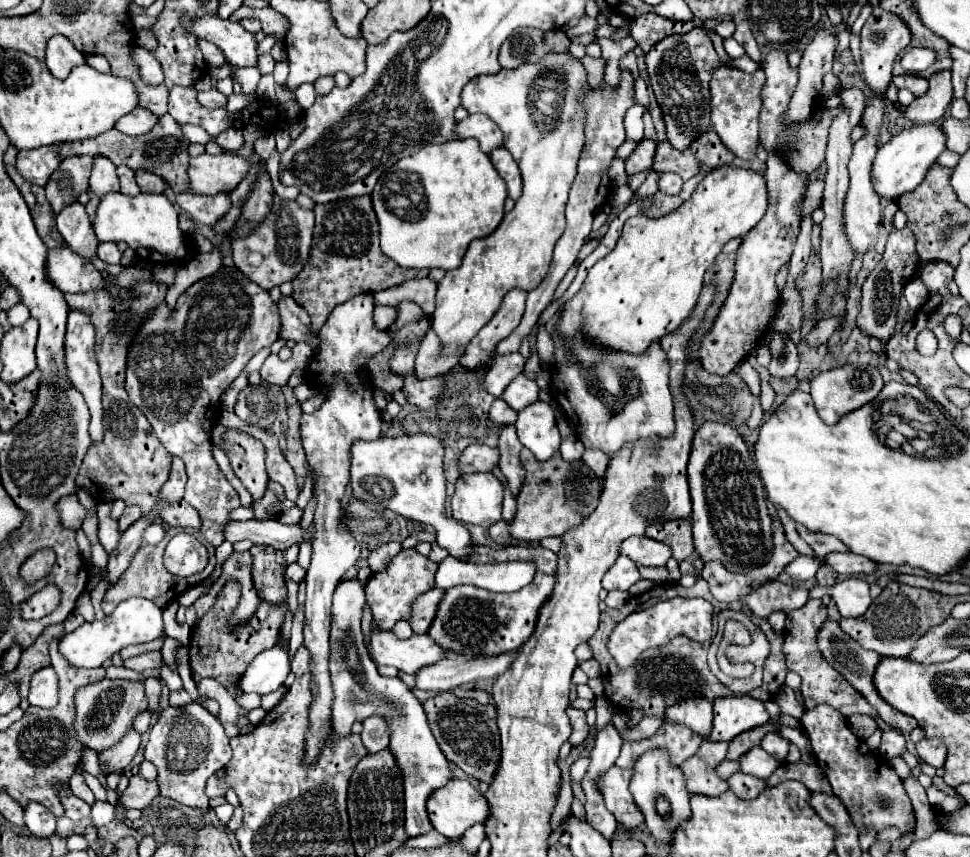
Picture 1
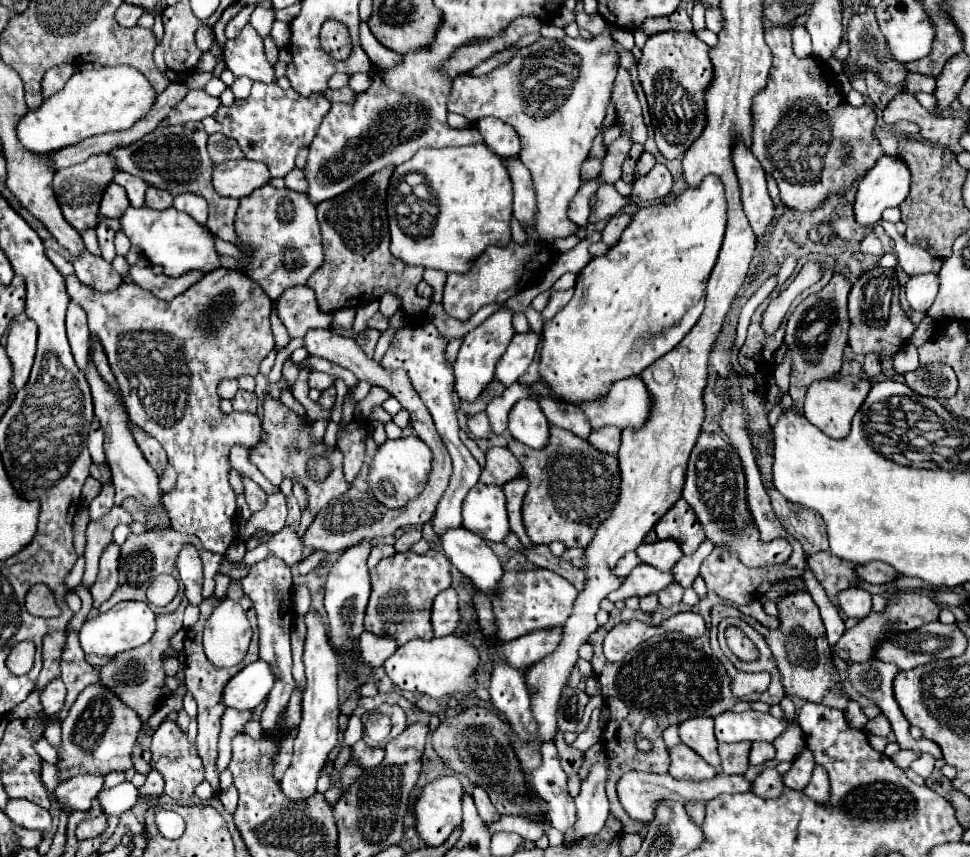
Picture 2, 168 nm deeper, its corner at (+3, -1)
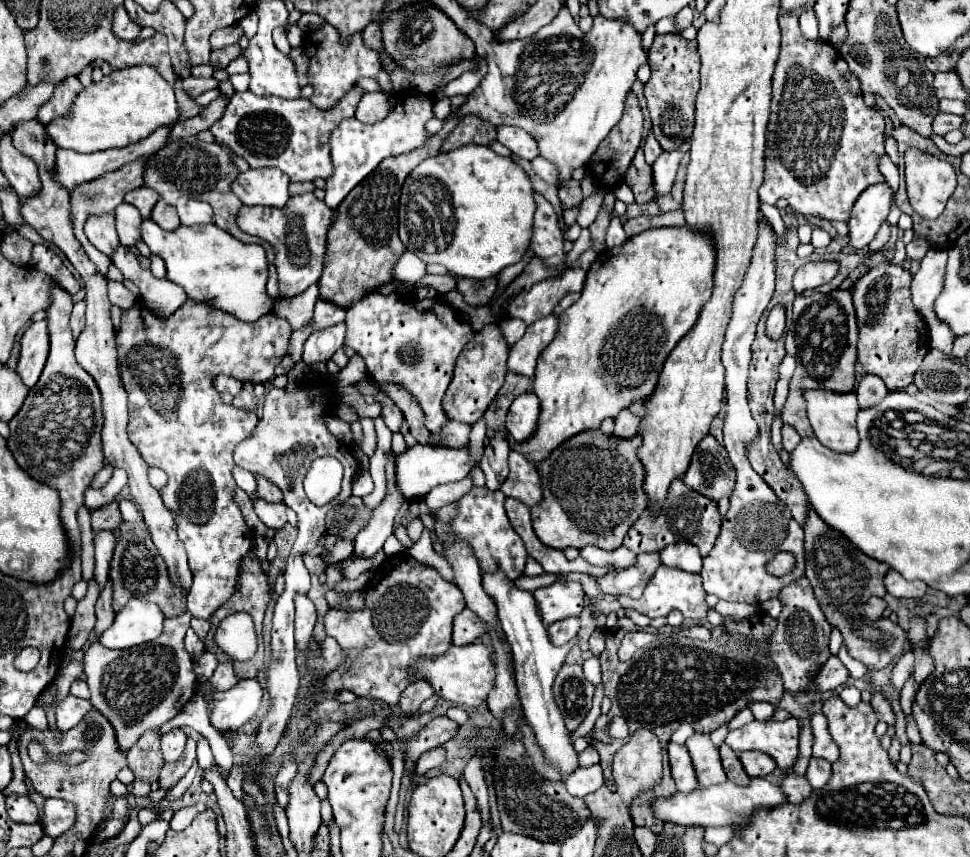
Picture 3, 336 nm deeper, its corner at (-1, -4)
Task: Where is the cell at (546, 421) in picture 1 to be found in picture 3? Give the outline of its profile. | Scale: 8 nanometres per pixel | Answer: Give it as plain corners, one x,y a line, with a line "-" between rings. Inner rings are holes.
535,394
517,396
507,414
507,432
517,442
529,440
537,430
539,412
541,412
541,402

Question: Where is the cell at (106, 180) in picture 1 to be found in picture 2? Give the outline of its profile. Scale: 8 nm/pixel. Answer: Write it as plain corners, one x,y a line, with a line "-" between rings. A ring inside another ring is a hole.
111,183
105,193
103,193
103,201
101,201
101,215
109,217
109,219
119,219
123,217
123,209
129,207
125,189

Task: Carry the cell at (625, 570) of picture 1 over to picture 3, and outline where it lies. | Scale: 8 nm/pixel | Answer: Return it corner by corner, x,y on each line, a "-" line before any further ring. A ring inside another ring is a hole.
659,566
657,572
651,576
649,584
645,586
645,592
641,598
633,600
629,596
619,596
617,598
619,604
623,608
633,608
641,614
647,614
649,618
657,618
657,616
667,616
673,608
681,610
681,614
685,618
705,618
709,606
705,602
705,592
701,586
701,576
699,574
689,574
689,572
679,572
677,568
667,568
667,566

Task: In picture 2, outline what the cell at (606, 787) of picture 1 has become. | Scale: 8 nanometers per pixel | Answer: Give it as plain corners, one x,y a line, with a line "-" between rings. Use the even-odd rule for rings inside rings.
629,771
619,779
617,785
617,793
619,793
619,801
625,807
627,815
631,819
649,823
651,817
655,817
655,805
663,803
663,801
675,801
675,803
707,803
711,799
715,799
717,795
723,793
747,793
753,789
753,783
747,781
741,775
717,775
711,781
679,781
673,779
669,773
665,775
655,775
655,773
641,773
641,771

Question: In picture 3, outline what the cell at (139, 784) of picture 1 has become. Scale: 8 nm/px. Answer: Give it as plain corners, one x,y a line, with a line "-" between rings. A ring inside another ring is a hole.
189,736
189,738
187,738
187,746
185,746
183,756
181,756
175,764
165,764
165,766
161,768
159,786
161,786
163,790
175,786
175,784
185,776
185,772
191,768
193,760
195,760
195,740

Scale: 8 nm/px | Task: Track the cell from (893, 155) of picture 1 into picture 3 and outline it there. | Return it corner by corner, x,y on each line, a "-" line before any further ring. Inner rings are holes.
887,182
875,184
859,196
849,220
849,238
853,250
863,250
879,232
893,202
893,188

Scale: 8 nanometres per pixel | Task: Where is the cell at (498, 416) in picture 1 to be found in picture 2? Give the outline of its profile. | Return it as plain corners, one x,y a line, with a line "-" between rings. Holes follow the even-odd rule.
479,413
467,421
467,429
477,437
477,439
487,439
491,435
491,425
485,413

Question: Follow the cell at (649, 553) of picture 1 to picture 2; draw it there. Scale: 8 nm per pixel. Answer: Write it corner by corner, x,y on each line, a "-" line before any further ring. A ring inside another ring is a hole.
673,539
657,541
657,543
643,543
635,551
639,559
647,565
653,565
661,571
673,569
673,565
683,557
683,551
679,551
679,543

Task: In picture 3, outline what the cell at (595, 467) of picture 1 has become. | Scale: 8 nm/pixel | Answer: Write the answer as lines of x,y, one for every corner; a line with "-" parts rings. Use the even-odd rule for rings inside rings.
623,410
617,414
615,418
615,430
613,430
613,436
619,436
623,440
629,440
637,434
637,428
639,428
639,416

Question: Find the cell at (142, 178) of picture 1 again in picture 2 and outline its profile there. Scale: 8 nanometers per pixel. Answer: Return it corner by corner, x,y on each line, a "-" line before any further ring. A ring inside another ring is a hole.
149,187
147,189
147,201
145,201
145,205
151,207
151,209
157,209
157,211
169,209
173,205
173,195
171,193
165,193
163,189

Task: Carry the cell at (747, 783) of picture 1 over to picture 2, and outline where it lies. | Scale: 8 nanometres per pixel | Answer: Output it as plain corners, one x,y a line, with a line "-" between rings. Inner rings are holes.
767,767
763,769
757,779
753,781
753,793
759,797
781,797
785,785
783,785
783,775
777,773
775,767

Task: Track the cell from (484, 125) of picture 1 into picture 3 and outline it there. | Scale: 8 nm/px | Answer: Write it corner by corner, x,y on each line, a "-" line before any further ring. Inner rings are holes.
499,126
497,128
497,140
503,146
507,146
515,156
525,158
525,160
533,160
539,154
535,140
517,126

